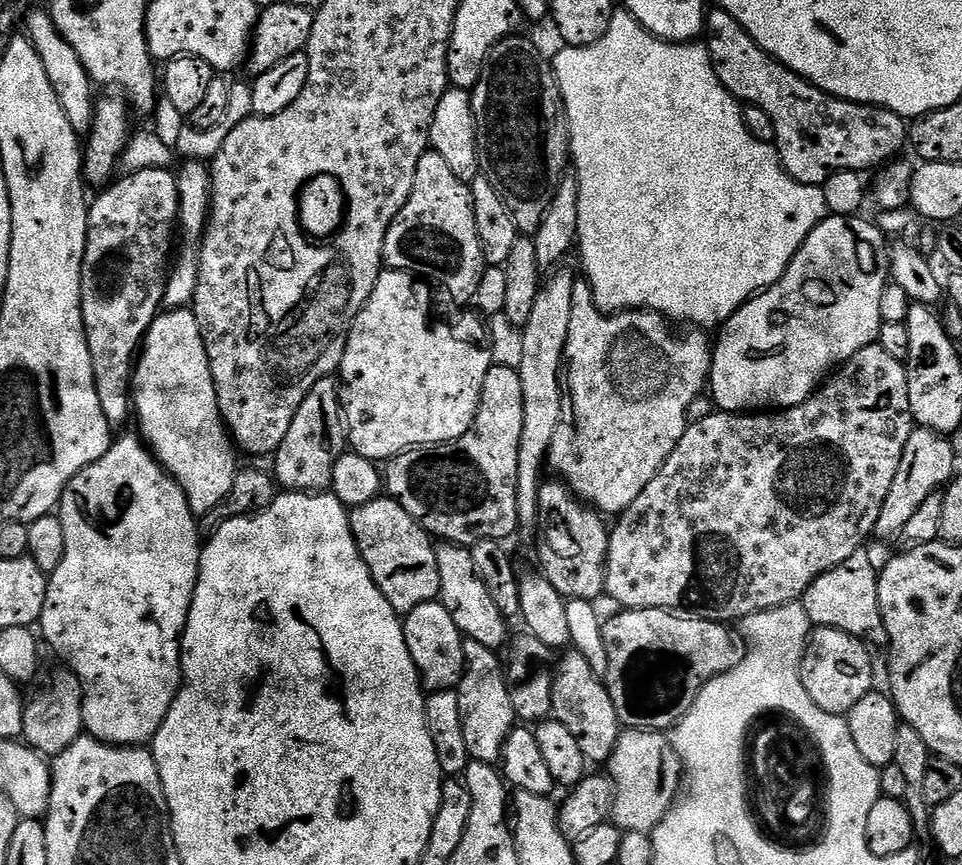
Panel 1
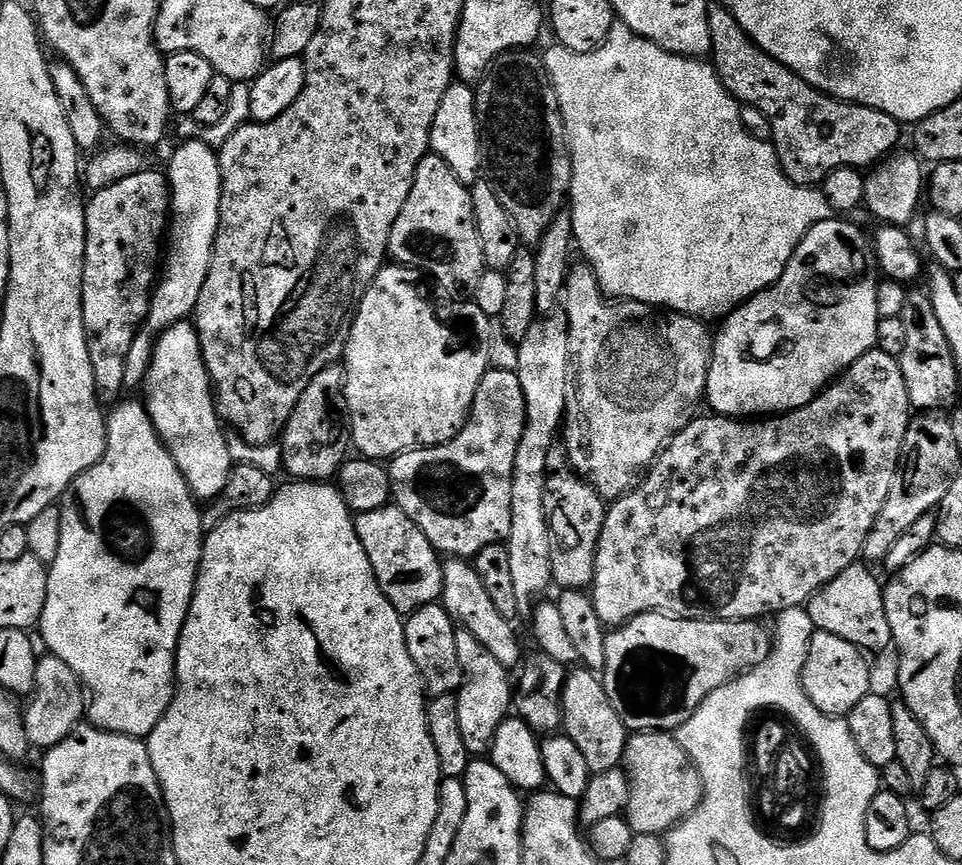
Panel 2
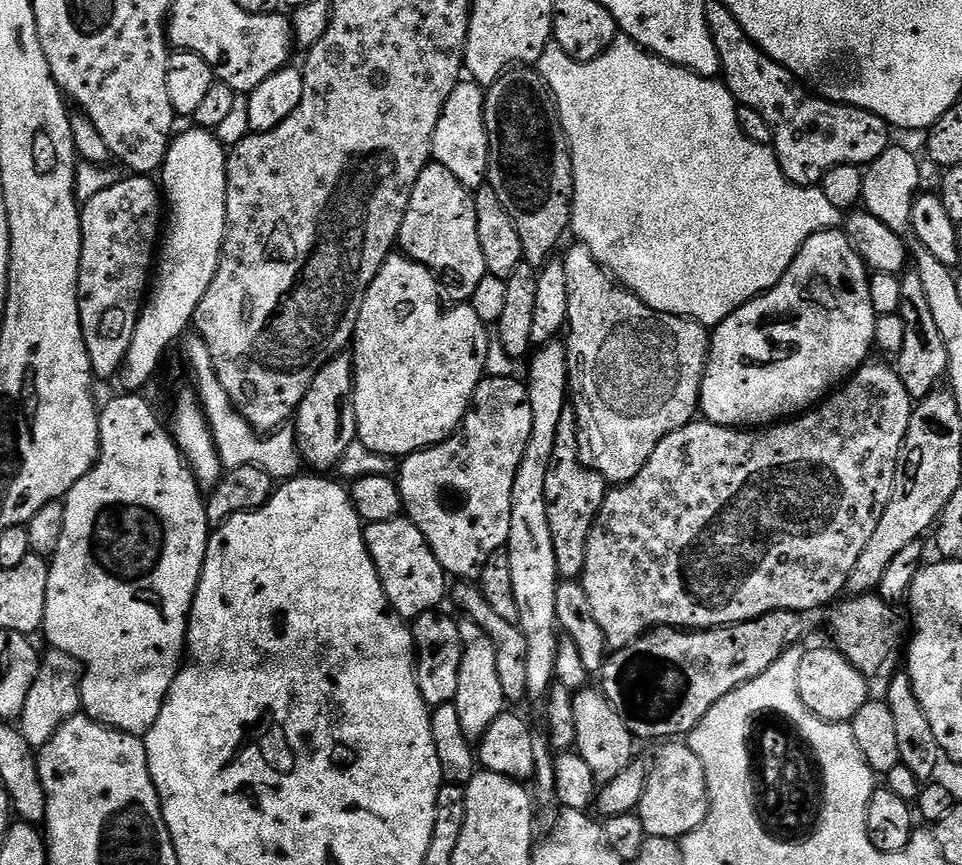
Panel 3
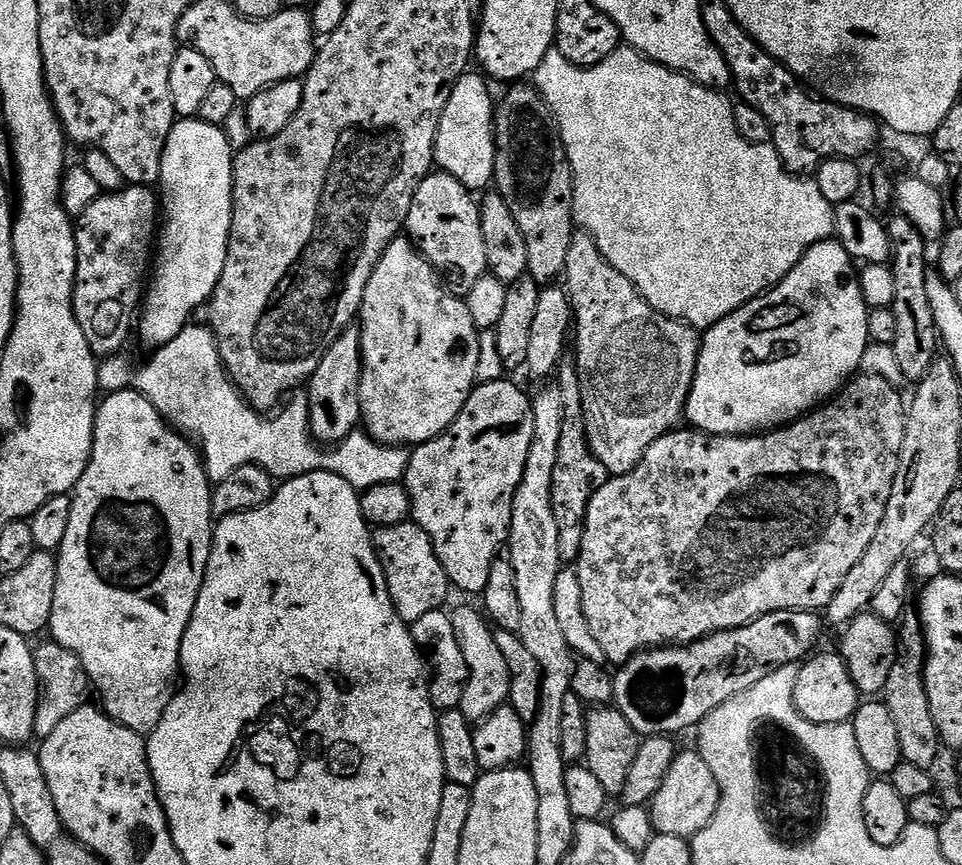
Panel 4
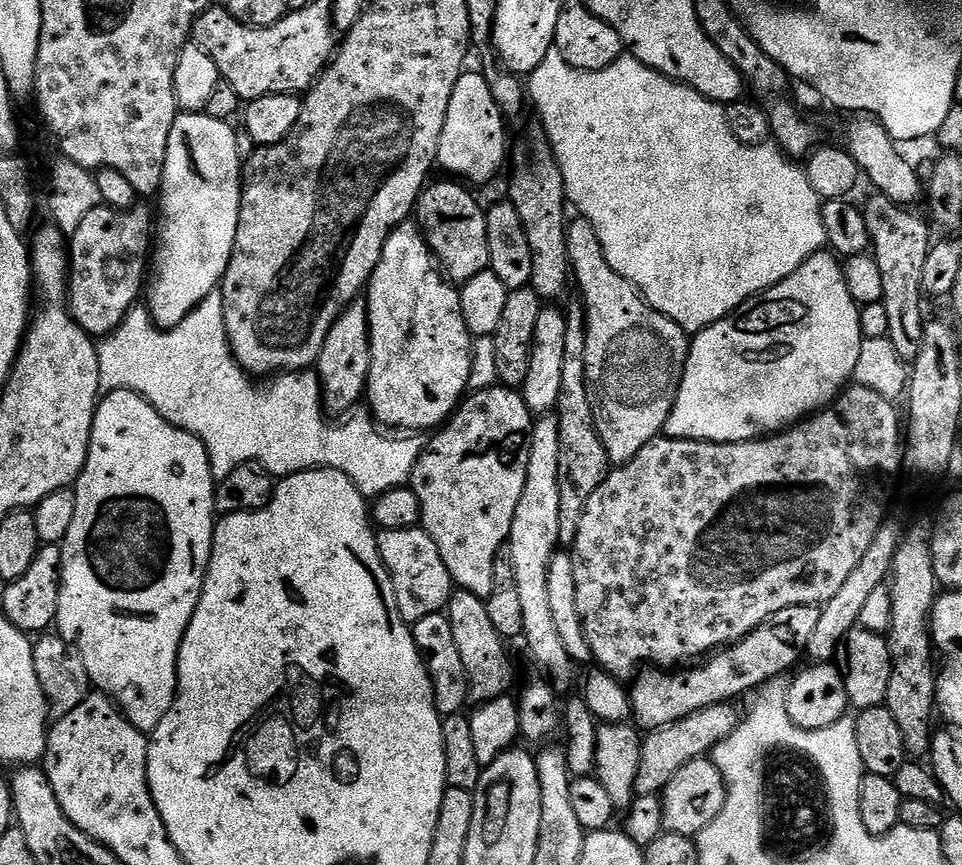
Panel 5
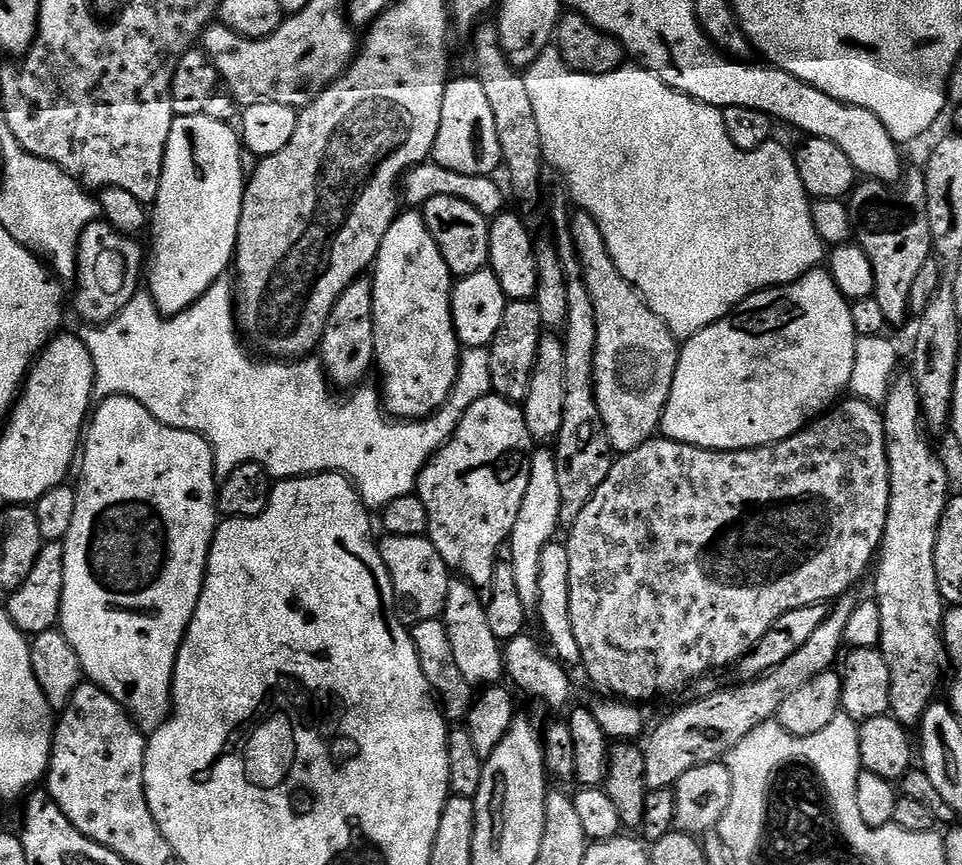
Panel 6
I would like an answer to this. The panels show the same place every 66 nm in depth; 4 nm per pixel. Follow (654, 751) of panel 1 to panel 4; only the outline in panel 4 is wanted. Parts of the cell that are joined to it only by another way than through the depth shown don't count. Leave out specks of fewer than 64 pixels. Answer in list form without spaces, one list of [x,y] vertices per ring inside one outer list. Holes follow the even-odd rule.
[[[681,751],[670,766],[662,786],[650,802],[652,821],[659,834],[674,834],[691,838],[702,831],[714,818],[720,801],[720,780],[714,778],[714,770],[706,766],[699,751]]]

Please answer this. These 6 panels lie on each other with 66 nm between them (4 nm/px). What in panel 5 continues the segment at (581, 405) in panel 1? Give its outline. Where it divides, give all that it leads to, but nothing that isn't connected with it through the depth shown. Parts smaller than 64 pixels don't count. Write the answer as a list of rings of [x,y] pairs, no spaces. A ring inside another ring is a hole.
[[[576,218],[568,225],[568,266],[575,287],[576,284],[580,287],[578,296],[584,306],[586,390],[596,433],[602,438],[602,446],[606,446],[606,454],[613,465],[629,464],[642,446],[664,431],[682,382],[690,336],[670,318],[654,311],[635,286],[612,269],[610,262],[606,262],[598,234],[594,234],[594,226],[586,219]]]

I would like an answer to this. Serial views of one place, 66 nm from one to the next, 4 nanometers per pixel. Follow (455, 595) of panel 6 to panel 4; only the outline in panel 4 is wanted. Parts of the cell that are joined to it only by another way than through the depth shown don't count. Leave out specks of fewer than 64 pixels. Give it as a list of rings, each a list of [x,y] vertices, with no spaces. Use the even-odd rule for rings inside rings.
[[[464,604],[461,608],[451,609],[450,612],[458,647],[462,650],[462,658],[466,658],[468,667],[468,681],[466,690],[462,690],[459,709],[467,720],[473,722],[485,720],[490,714],[494,714],[494,710],[505,707],[512,685],[510,666],[506,666],[506,658],[503,657],[502,650],[498,650],[493,625],[487,615],[479,607],[476,608]]]

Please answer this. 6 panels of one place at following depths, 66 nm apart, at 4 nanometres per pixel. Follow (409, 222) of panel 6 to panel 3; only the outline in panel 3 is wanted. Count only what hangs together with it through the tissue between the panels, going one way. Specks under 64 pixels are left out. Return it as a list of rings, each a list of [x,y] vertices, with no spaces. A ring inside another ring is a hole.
[[[393,254],[385,260],[384,265],[378,270],[374,282],[370,282],[364,295],[362,310],[358,314],[354,333],[354,347],[350,352],[354,369],[352,401],[356,415],[356,440],[380,456],[403,458],[412,452],[420,452],[423,448],[429,448],[447,440],[464,423],[464,415],[468,413],[468,407],[472,404],[472,395],[476,393],[476,387],[480,385],[480,381],[485,379],[484,367],[486,366],[486,350],[490,335],[489,325],[484,324],[482,318],[478,318],[478,314],[474,314],[471,303],[468,302],[457,303],[449,312],[444,312],[443,306],[440,305],[440,296],[442,300],[442,289],[436,277],[432,275],[432,271],[426,266],[408,259],[403,254]]]

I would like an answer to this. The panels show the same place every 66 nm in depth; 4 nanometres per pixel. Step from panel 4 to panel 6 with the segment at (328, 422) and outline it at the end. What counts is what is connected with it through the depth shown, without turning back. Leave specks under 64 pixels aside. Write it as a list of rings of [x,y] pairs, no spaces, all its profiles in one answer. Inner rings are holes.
[[[359,278],[350,282],[350,286],[342,290],[342,298],[334,302],[334,310],[330,310],[330,318],[324,327],[324,336],[320,339],[318,359],[324,365],[324,373],[329,381],[337,389],[340,387],[352,390],[363,381],[360,379],[368,371],[373,371],[375,358],[372,281],[368,278]]]

